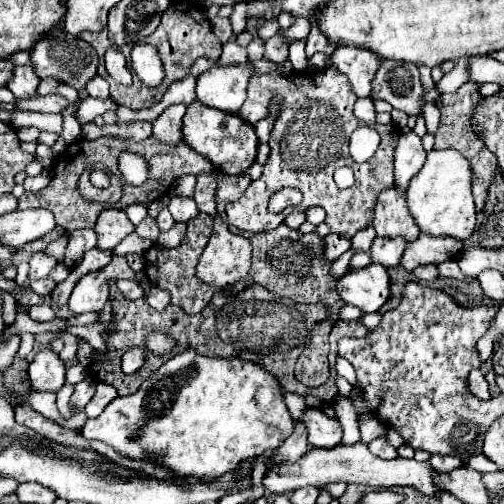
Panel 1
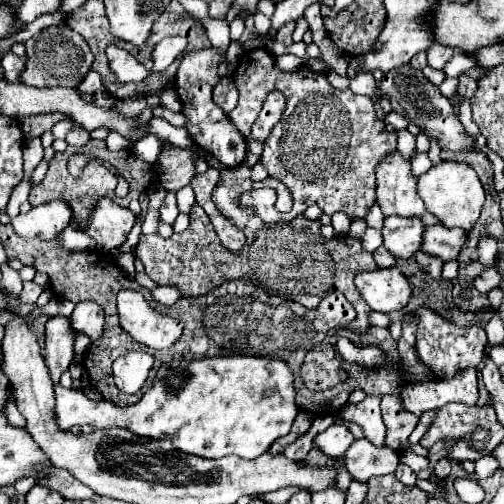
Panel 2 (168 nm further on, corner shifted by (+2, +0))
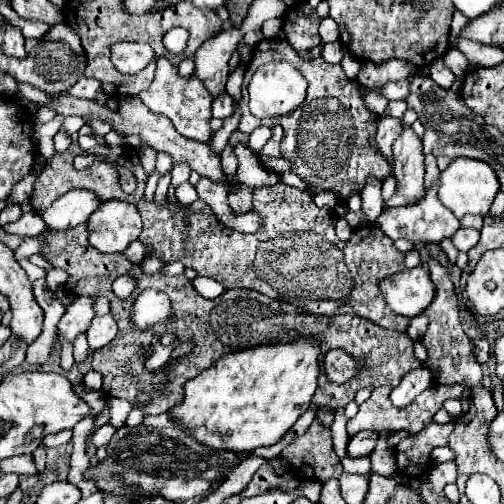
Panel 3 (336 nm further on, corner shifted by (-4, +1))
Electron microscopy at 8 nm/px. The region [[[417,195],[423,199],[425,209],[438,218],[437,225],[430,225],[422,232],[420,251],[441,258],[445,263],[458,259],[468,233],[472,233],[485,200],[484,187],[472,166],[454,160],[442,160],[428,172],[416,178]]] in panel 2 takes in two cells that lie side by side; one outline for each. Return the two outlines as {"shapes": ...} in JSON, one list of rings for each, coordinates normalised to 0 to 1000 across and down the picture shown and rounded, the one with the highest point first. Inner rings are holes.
{"shapes":[[[[877,317],[825,353],[825,379],[839,395],[843,415],[865,429],[877,448],[915,452],[915,458],[937,462],[962,397],[960,371],[937,329],[901,317]]],[[[867,442],[845,450],[837,460],[833,498],[839,504],[875,512],[883,522],[909,514],[927,472],[929,462],[915,458],[915,452],[885,452]]]]}

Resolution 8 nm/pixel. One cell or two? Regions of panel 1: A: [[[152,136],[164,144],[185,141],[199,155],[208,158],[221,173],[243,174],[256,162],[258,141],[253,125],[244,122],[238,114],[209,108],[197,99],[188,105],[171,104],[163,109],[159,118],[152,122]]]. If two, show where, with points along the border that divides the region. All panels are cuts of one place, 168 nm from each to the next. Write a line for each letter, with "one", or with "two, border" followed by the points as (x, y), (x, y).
A: two, border (187, 105), (181, 121), (182, 140)

